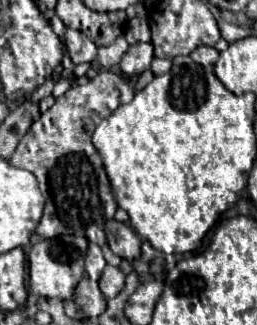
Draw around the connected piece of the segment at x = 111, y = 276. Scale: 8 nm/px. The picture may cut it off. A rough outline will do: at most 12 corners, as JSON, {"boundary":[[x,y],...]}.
{"boundary":[[106,266],[100,276],[104,298],[114,298],[124,288],[124,274]]}

